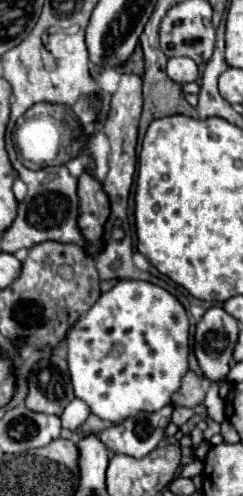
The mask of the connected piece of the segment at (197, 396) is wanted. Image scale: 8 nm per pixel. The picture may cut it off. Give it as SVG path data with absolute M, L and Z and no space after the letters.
M187 372L181 380L181 388L177 390L177 394L171 396L171 402L177 406L195 408L197 404L203 402L203 398L205 398L205 390L201 386L201 380L193 372Z

